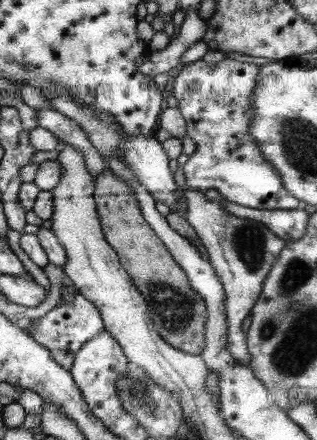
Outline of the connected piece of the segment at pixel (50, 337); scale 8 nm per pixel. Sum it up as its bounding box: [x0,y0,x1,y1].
[25,292,105,370]

